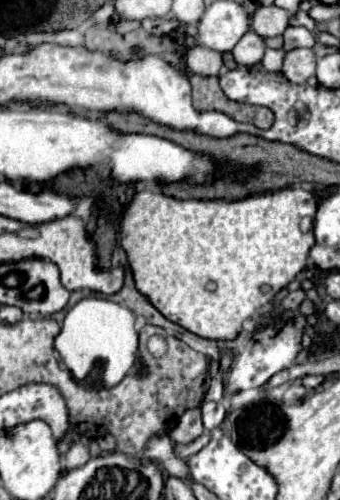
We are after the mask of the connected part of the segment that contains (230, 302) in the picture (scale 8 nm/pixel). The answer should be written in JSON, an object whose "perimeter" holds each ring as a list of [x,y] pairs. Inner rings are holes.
{"perimeter":[[[285,187],[273,193],[261,193],[261,195],[249,195],[237,201],[227,201],[227,199],[213,199],[213,201],[203,201],[203,199],[189,199],[189,201],[181,201],[175,197],[167,197],[163,193],[155,193],[155,191],[139,191],[133,201],[129,203],[129,209],[123,217],[123,225],[121,225],[121,247],[125,249],[127,257],[129,257],[129,265],[133,269],[133,277],[135,277],[135,285],[137,289],[149,297],[149,301],[173,323],[201,335],[207,339],[235,339],[241,331],[241,325],[245,319],[249,319],[261,305],[273,301],[273,297],[287,287],[295,275],[305,267],[309,249],[315,243],[313,237],[313,227],[309,227],[315,219],[315,211],[318,208],[318,201],[315,195],[305,189],[299,187]],[[263,287],[269,287],[267,293],[263,293]]]}

